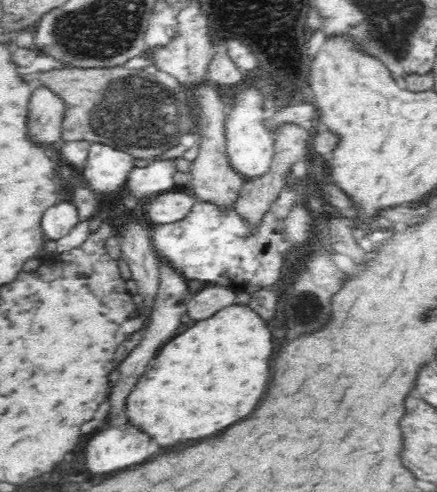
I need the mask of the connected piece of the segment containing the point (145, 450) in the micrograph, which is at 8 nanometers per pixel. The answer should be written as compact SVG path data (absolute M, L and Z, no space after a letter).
M130 424L110 426L110 428L96 432L90 438L90 442L86 446L86 468L98 476L112 474L112 472L130 468L134 464L144 464L146 460L150 460L150 456L158 456L158 452L162 452L160 446L154 440L150 440L144 432L140 432L138 428L134 428Z

